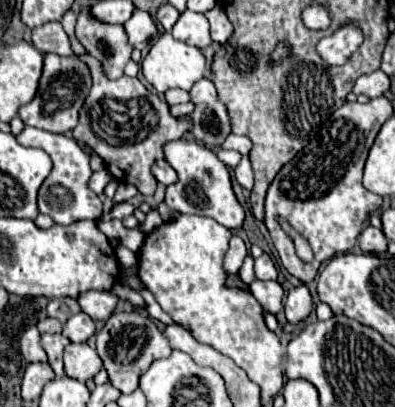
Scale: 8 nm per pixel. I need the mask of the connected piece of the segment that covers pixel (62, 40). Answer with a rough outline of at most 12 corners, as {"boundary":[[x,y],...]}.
{"boundary":[[54,22],[40,36],[40,26],[32,30],[32,42],[42,52],[72,56],[70,40]]}

